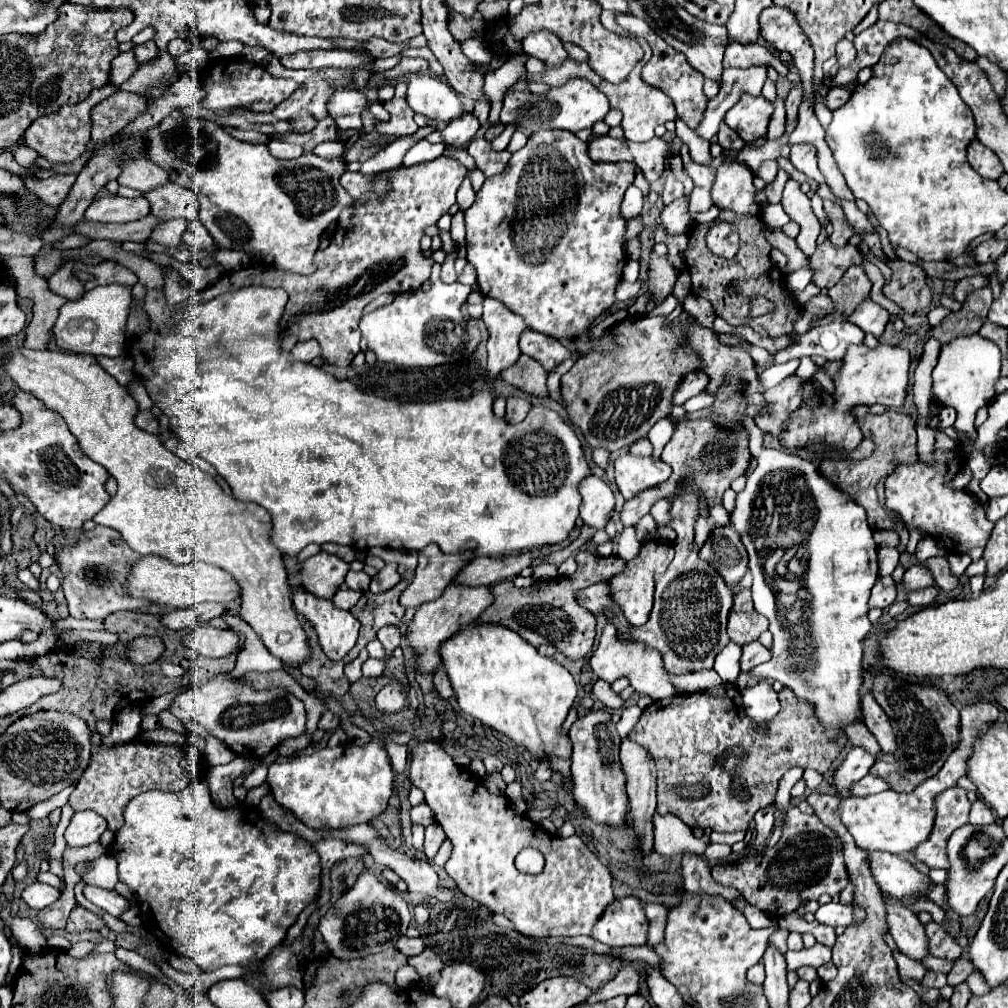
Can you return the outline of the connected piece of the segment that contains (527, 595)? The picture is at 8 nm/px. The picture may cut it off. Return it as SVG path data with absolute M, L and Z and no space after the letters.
M592 552L576 554L578 570L572 578L556 576L548 580L536 580L528 588L516 588L510 580L498 582L492 586L494 602L478 616L478 622L502 624L516 634L520 634L532 646L554 646L558 652L568 656L570 660L586 658L592 652L592 644L596 638L596 618L592 612L582 608L576 600L576 592L588 588L596 582L610 580L622 572L626 562L618 556L598 556Z

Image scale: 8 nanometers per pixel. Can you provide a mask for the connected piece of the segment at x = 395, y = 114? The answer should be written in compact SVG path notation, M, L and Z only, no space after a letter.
M396 84L396 94L392 100L384 102L384 110L390 114L390 120L376 120L374 132L384 136L406 136L414 134L418 130L418 124L414 122L414 112L406 104L406 84Z

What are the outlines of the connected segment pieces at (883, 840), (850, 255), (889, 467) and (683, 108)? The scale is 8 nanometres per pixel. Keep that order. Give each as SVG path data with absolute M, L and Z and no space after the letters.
M974 702L960 710L960 744L950 754L946 764L940 768L940 772L928 780L924 780L914 792L910 794L898 794L894 790L886 790L880 794L870 794L862 798L842 798L838 804L836 814L840 816L842 824L850 830L850 834L856 840L856 846L862 850L888 850L894 854L910 852L920 842L926 840L934 826L934 798L946 788L956 786L956 780L966 774L966 758L970 756L970 748L974 742L974 736L986 722L994 722L998 718L998 708L992 702Z
M826 240L810 256L810 266L814 270L812 282L820 288L832 288L844 276L850 264L860 264L858 248L848 244L844 248L832 248L832 244Z
M886 410L884 414L876 416L876 414L866 414L862 418L856 420L864 438L872 440L876 444L874 452L860 462L850 462L850 460L834 460L834 458L824 458L820 462L820 472L832 480L838 488L842 488L844 492L848 492L850 496L854 496L854 500L858 500L860 506L864 506L864 510L868 512L868 524L874 530L896 530L896 520L882 508L878 494L876 494L876 484L890 476L890 472L894 472L894 468L898 468L898 464L914 464L918 462L918 454L916 454L916 430L914 430L914 422L910 416L900 414L896 410Z
M616 14L616 24L622 26L622 28L626 28L626 30L628 30L630 34L634 34L634 36L642 36L642 38L650 44L650 48L652 48L652 58L650 58L650 62L642 68L642 80L648 82L648 84L652 84L652 86L656 86L656 88L660 88L666 96L670 96L670 100L672 100L674 106L676 106L678 116L680 116L690 128L694 128L694 126L700 122L702 112L704 112L706 102L708 102L708 98L706 98L704 92L702 92L702 80L704 80L704 76L702 76L696 68L692 68L692 66L688 64L688 60L686 60L680 52L676 52L674 48L670 48L666 42L662 42L662 40L658 38L658 34L656 34L644 20L634 18L632 14L630 14L630 16L618 16L618 14Z

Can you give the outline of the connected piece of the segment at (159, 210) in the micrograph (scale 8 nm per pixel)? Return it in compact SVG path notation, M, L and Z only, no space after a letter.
M164 184L162 188L150 190L146 196L152 206L152 214L162 220L172 218L186 218L186 220L198 220L198 200L194 192L188 188L182 188L178 184Z

